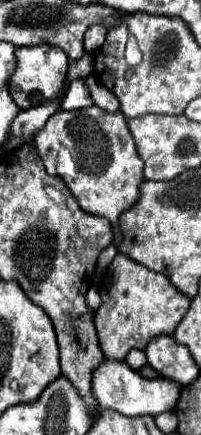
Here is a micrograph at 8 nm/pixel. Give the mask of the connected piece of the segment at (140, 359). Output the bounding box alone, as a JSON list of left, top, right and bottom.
[127,349,145,371]

